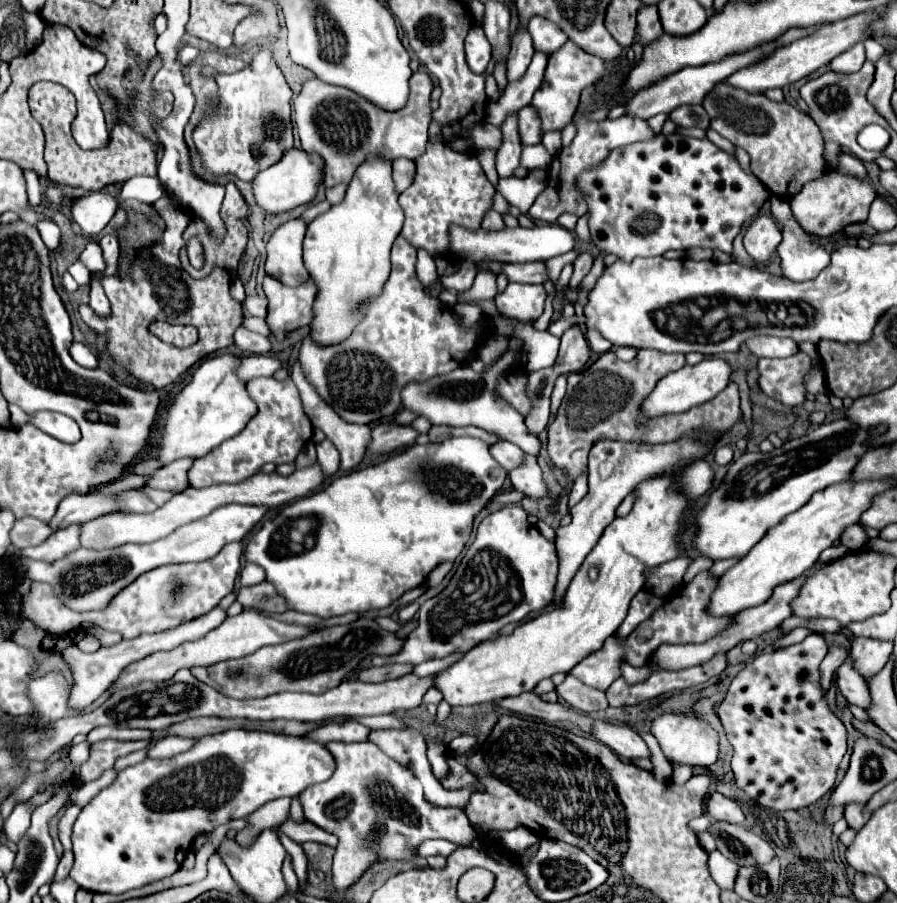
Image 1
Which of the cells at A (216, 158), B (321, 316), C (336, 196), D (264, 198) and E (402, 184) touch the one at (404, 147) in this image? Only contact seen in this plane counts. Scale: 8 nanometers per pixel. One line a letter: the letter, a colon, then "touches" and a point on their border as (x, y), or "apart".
A: touches (292, 107)
B: touches (365, 161)
C: touches (336, 184)
D: touches (321, 158)
E: touches (405, 158)

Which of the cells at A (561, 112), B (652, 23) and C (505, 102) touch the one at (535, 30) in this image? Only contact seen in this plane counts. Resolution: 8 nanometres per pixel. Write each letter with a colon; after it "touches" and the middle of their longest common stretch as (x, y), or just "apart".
A: touches (558, 48)
B: apart
C: touches (542, 53)

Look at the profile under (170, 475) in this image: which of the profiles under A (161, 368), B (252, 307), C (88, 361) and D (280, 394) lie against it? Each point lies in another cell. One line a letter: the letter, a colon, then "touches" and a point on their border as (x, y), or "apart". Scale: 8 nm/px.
A: apart
B: apart
C: apart
D: touches (188, 472)

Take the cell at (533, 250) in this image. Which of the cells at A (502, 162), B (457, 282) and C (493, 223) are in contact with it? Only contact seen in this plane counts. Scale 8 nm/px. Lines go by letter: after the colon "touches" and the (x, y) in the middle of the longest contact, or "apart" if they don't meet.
A: apart
B: touches (468, 261)
C: touches (492, 230)

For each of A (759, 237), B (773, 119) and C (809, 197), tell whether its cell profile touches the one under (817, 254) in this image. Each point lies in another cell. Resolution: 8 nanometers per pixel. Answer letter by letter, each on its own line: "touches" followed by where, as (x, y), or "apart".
A: touches (780, 231)
B: touches (780, 196)
C: touches (800, 226)

